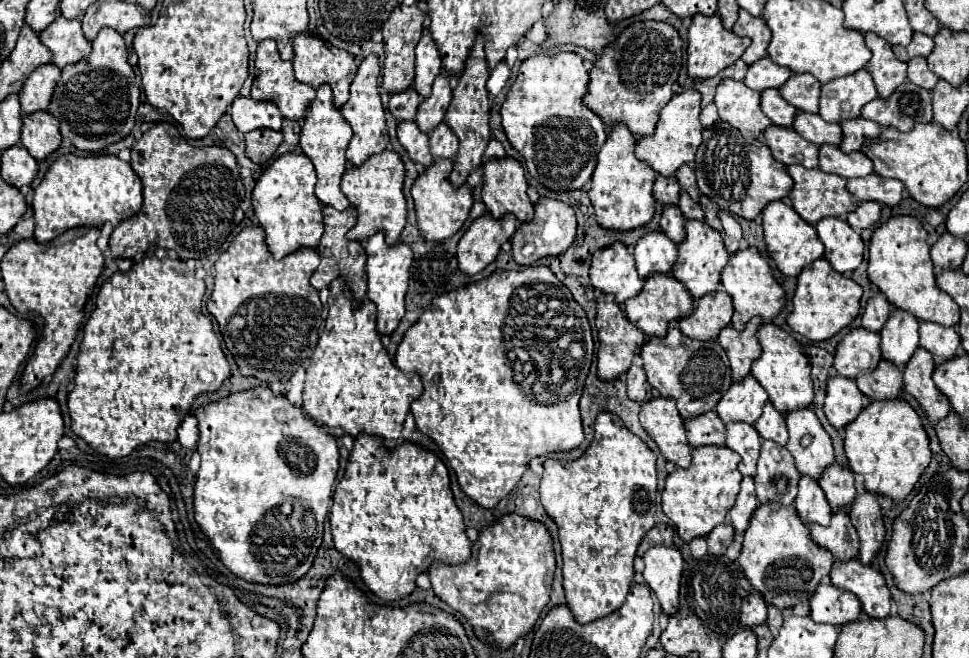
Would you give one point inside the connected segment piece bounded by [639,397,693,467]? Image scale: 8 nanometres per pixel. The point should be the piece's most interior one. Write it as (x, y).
(659, 416)

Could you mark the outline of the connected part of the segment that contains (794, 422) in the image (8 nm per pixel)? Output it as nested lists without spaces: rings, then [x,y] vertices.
[[[811,407],[789,411],[785,419],[789,429],[787,449],[795,459],[795,467],[801,475],[819,479],[823,469],[835,461],[829,433]]]

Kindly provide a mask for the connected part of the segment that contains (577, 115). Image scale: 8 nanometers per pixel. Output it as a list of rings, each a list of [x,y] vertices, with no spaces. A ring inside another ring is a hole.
[[[561,51],[555,55],[535,53],[527,57],[507,99],[501,107],[503,129],[511,145],[525,157],[525,167],[531,177],[555,191],[579,189],[593,175],[597,153],[607,139],[607,129],[597,115],[583,107],[589,73],[581,55]]]

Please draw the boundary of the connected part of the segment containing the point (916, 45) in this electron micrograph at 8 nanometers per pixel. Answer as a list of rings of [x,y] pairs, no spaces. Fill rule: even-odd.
[[[913,33],[913,41],[907,45],[907,47],[893,47],[893,53],[901,59],[901,61],[909,61],[913,57],[927,57],[931,51],[933,51],[935,43],[929,35],[919,35],[919,33]]]

